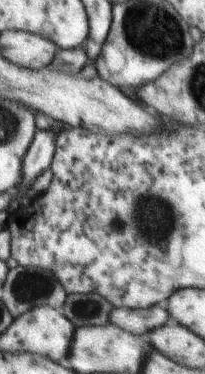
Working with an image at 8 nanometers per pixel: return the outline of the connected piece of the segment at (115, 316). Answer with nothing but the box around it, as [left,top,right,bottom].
[107,304,169,336]

